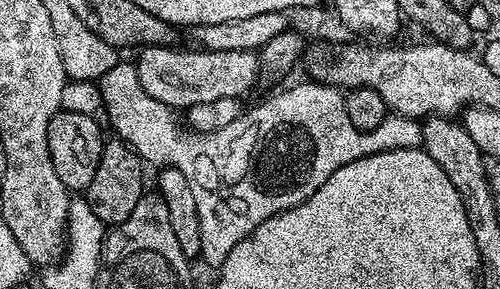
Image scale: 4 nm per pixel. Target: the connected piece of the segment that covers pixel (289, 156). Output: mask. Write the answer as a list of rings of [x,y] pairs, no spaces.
[[[130,62],[117,63],[107,74],[103,75],[98,82],[98,90],[101,92],[103,105],[107,114],[108,124],[114,128],[113,132],[119,139],[131,146],[135,152],[142,158],[145,163],[158,165],[158,168],[173,168],[184,172],[184,176],[188,176],[188,180],[192,184],[192,196],[196,196],[196,212],[200,216],[200,244],[202,245],[201,257],[207,258],[214,265],[214,268],[221,267],[222,261],[228,256],[228,252],[232,252],[232,248],[236,248],[236,244],[240,244],[240,240],[244,240],[255,230],[260,224],[264,224],[264,220],[268,220],[272,216],[276,216],[285,210],[291,210],[292,207],[298,206],[301,202],[306,202],[320,188],[320,184],[324,184],[324,180],[328,180],[328,176],[332,176],[332,172],[336,172],[336,168],[344,168],[344,164],[352,164],[352,160],[360,160],[369,154],[378,154],[382,150],[398,150],[398,142],[370,142],[370,132],[358,130],[356,124],[352,124],[352,120],[348,120],[348,108],[343,91],[336,86],[328,86],[325,82],[317,80],[305,80],[306,82],[298,82],[295,86],[290,86],[287,90],[282,90],[279,94],[274,94],[271,98],[263,100],[259,106],[247,109],[236,120],[232,120],[232,124],[228,124],[228,128],[220,128],[220,132],[200,133],[192,131],[179,116],[179,113],[171,106],[161,104],[160,100],[153,99],[152,96],[145,92],[140,83],[137,65]]]

